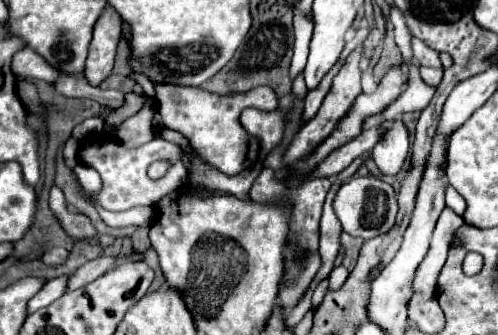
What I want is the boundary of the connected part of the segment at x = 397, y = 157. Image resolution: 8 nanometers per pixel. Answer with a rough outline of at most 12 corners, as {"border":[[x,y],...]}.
{"border":[[402,120],[374,146],[372,158],[382,174],[396,176],[408,156]]}

